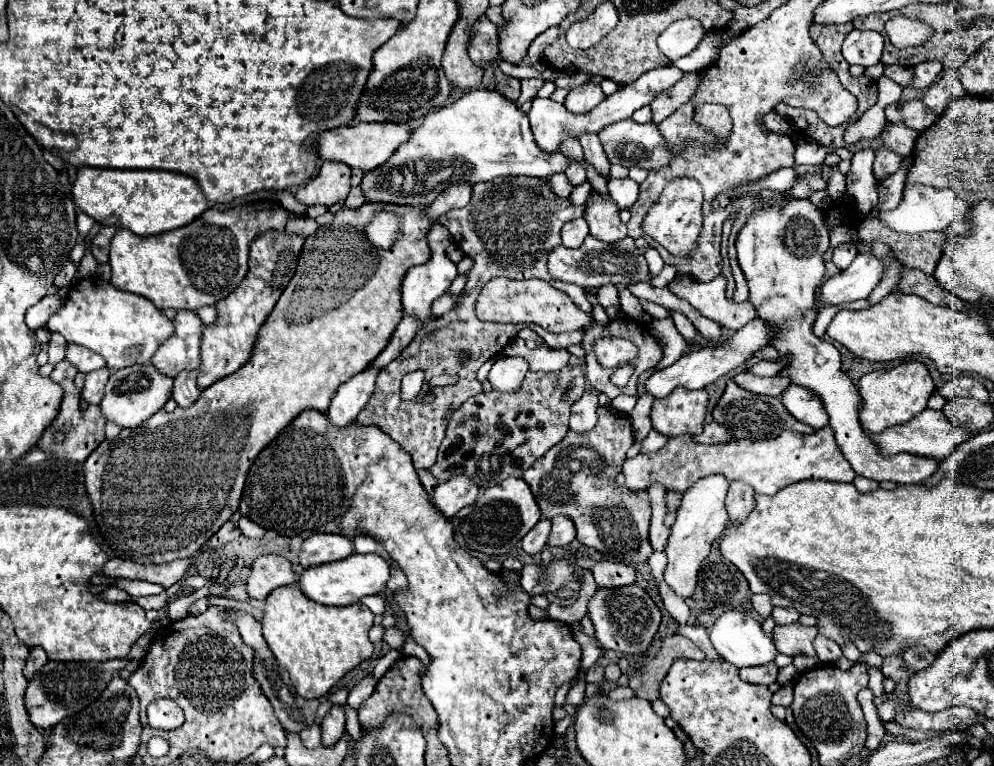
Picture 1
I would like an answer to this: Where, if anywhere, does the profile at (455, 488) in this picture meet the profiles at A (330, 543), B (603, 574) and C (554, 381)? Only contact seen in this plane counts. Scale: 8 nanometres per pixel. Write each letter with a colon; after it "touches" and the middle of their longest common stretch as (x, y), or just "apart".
A: apart
B: apart
C: touches (467, 476)

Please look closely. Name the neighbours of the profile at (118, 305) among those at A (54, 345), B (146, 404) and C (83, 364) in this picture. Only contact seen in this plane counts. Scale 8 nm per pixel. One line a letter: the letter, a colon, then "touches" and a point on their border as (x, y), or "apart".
A: touches (60, 335)
B: touches (129, 365)
C: touches (91, 350)

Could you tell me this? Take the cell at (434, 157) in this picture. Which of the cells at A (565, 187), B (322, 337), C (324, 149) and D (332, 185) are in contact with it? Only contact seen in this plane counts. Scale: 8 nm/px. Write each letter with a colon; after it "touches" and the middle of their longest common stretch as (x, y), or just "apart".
A: touches (555, 175)
B: touches (401, 204)
C: touches (395, 149)
D: apart

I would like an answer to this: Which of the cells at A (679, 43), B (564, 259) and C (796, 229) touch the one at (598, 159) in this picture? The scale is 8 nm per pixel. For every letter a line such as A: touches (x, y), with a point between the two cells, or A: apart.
A: apart
B: apart
C: apart

